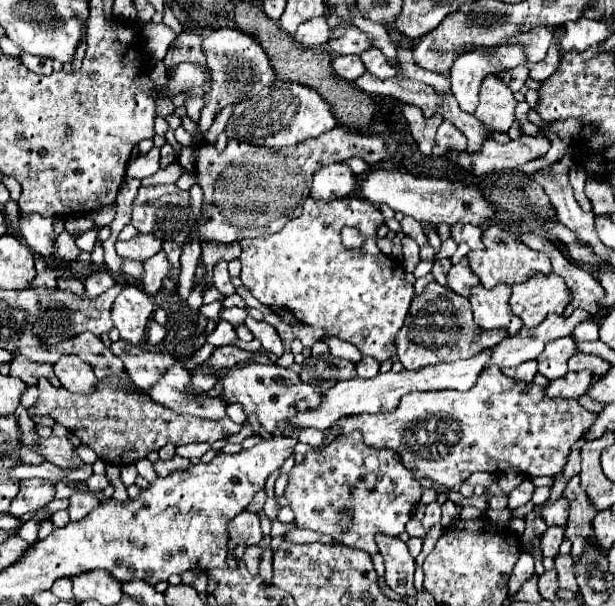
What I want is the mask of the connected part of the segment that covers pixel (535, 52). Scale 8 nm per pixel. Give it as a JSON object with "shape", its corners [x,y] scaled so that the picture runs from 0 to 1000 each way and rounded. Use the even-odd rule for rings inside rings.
{"shape":[[[880,43],[880,46],[870,46],[867,53],[857,53],[828,66],[828,73],[854,73],[860,102],[876,102],[886,96],[889,79],[899,69],[899,50],[902,43]]]}

